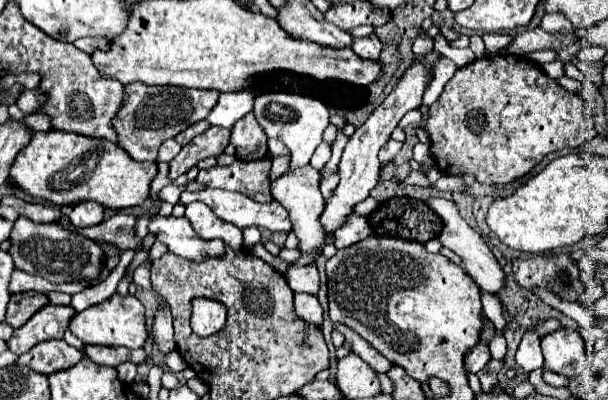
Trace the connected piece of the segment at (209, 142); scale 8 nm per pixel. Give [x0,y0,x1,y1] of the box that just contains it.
[169,126,231,180]

